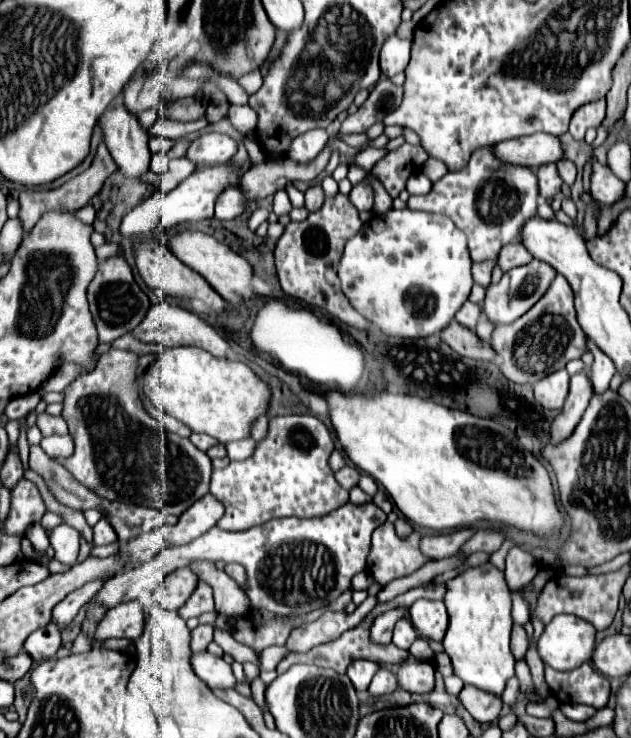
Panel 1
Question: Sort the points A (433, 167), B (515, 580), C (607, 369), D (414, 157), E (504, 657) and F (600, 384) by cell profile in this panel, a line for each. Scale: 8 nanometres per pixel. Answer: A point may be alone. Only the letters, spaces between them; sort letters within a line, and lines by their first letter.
A
B
C F
D
E

